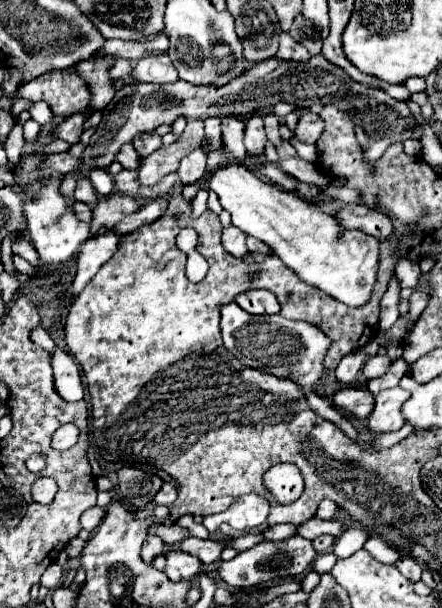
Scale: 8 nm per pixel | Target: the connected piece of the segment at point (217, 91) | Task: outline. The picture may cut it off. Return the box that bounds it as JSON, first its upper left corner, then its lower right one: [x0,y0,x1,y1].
[83,53,421,169]

